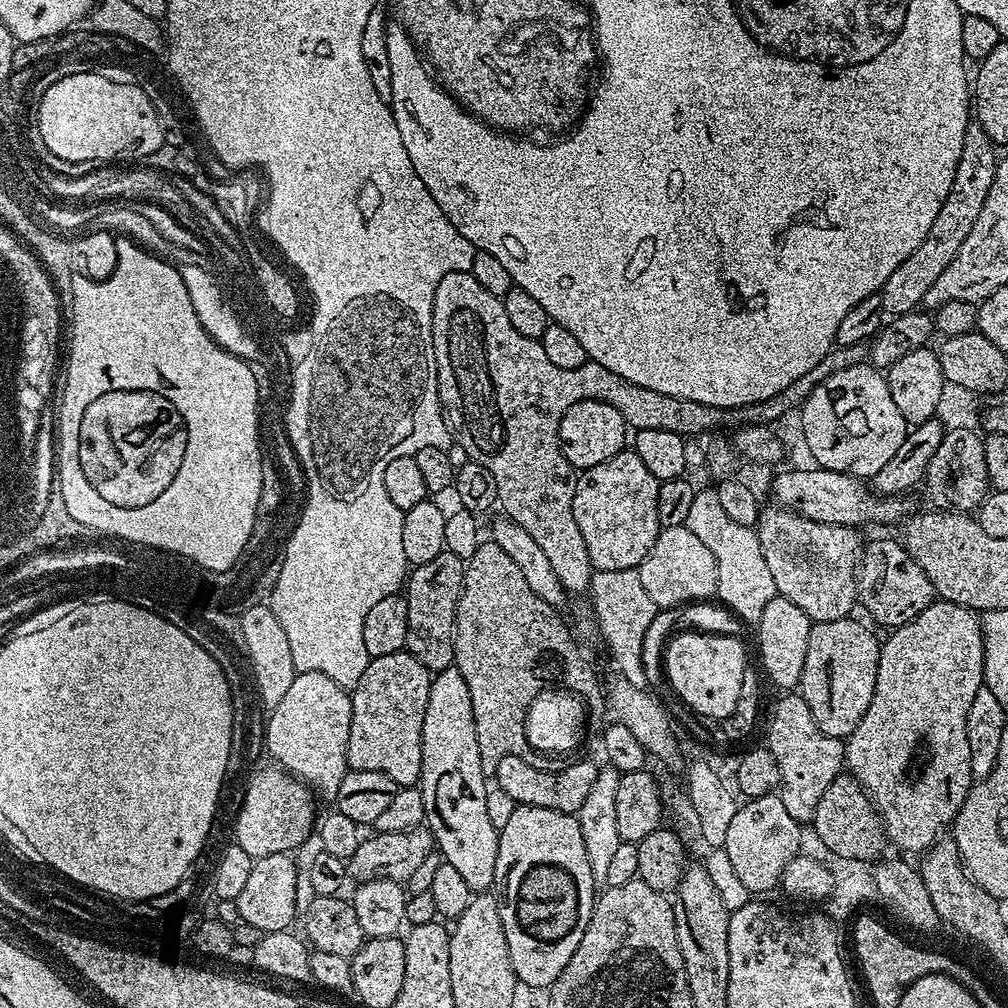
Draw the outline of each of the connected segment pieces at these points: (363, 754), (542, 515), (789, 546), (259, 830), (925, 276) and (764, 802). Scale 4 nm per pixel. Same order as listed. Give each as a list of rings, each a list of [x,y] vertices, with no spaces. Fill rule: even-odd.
[[[407,650],[369,659],[366,674],[358,678],[358,686],[350,692],[352,717],[348,766],[351,771],[378,770],[378,774],[394,778],[398,786],[421,783],[422,722],[432,678],[433,673]]]
[[[451,272],[446,274],[446,278],[442,278],[442,282],[438,282],[438,286],[434,290],[434,318],[432,319],[432,333],[434,334],[434,354],[436,355],[436,365],[438,366],[438,394],[440,395],[440,411],[444,413],[444,421],[448,423],[448,429],[452,431],[453,441],[458,443],[466,450],[469,461],[474,464],[486,466],[486,470],[490,470],[490,474],[494,474],[494,486],[498,486],[498,494],[496,499],[499,507],[504,507],[503,515],[508,517],[518,526],[522,526],[534,541],[538,542],[539,548],[543,549],[543,553],[547,555],[558,578],[561,580],[562,586],[569,594],[575,592],[587,593],[592,587],[592,573],[594,571],[590,562],[590,550],[586,550],[586,542],[582,538],[582,530],[578,530],[578,522],[574,522],[574,490],[576,489],[576,476],[570,462],[566,462],[566,458],[560,449],[560,423],[562,422],[562,414],[566,414],[566,410],[570,410],[570,406],[574,406],[583,400],[597,400],[598,402],[606,402],[610,406],[614,406],[614,410],[618,410],[624,414],[624,421],[628,423],[629,429],[632,430],[670,430],[670,434],[678,434],[685,438],[691,436],[700,436],[703,432],[707,434],[716,434],[721,430],[719,428],[729,428],[735,430],[743,428],[746,424],[762,424],[765,426],[775,425],[775,420],[783,418],[787,412],[795,413],[805,402],[806,398],[810,398],[810,394],[815,388],[826,378],[830,378],[830,374],[834,374],[838,370],[846,370],[846,366],[854,366],[855,364],[863,364],[866,360],[866,352],[860,346],[839,346],[833,347],[832,351],[826,354],[826,358],[822,358],[822,362],[818,362],[818,366],[814,366],[814,370],[806,370],[806,374],[802,374],[802,378],[798,378],[798,382],[790,382],[790,386],[786,386],[786,390],[782,390],[774,398],[766,398],[762,402],[754,402],[747,404],[741,408],[715,408],[714,406],[706,406],[702,402],[690,402],[690,398],[670,398],[670,394],[658,394],[658,390],[646,390],[646,386],[638,386],[634,382],[626,382],[626,378],[622,378],[622,374],[614,374],[614,370],[606,370],[606,366],[602,366],[593,360],[587,360],[582,366],[574,366],[574,370],[562,370],[558,366],[554,366],[554,362],[550,362],[550,357],[546,355],[546,350],[542,350],[539,340],[534,338],[526,338],[526,334],[518,334],[518,330],[514,330],[510,317],[506,314],[506,306],[503,299],[494,294],[490,294],[490,290],[485,290],[478,278],[474,278],[471,272]]]
[[[779,506],[765,507],[760,519],[756,521],[755,533],[758,542],[762,542],[762,556],[770,574],[774,577],[774,586],[779,595],[785,596],[798,610],[802,610],[815,623],[834,622],[853,615],[852,607],[858,604],[858,561],[862,551],[862,539],[855,527],[846,524],[827,524],[802,518],[797,512],[790,512]]]
[[[272,767],[264,768],[261,772],[253,771],[247,777],[248,789],[244,792],[240,813],[236,816],[234,843],[242,846],[242,850],[246,850],[246,854],[250,854],[253,860],[266,858],[270,854],[291,853],[292,848],[298,847],[311,832],[313,835],[318,824],[317,797],[313,789],[283,768]]]
[[[969,123],[966,138],[962,142],[962,158],[958,158],[958,170],[954,170],[954,186],[950,186],[950,194],[946,194],[942,210],[938,210],[938,215],[934,217],[930,234],[922,238],[922,246],[918,246],[918,250],[914,250],[914,254],[910,254],[910,258],[906,258],[906,262],[902,262],[902,266],[890,274],[890,278],[886,278],[879,290],[882,306],[889,317],[917,311],[924,303],[926,290],[930,290],[942,270],[954,262],[954,254],[958,254],[962,242],[966,242],[966,234],[970,234],[970,229],[986,202],[986,194],[990,194],[997,159],[997,145],[993,144],[986,130],[982,130],[980,124]]]
[[[779,795],[753,796],[739,805],[726,831],[724,849],[730,863],[750,894],[764,894],[771,888],[779,889],[786,866],[801,855],[799,824],[790,818],[786,806],[782,806]]]

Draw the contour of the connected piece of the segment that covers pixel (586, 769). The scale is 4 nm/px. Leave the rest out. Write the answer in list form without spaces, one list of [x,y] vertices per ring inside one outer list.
[[[513,756],[502,758],[502,762],[498,762],[494,783],[502,786],[502,790],[506,790],[506,794],[510,794],[510,798],[514,798],[516,804],[542,806],[546,810],[558,810],[569,814],[579,813],[582,802],[586,802],[586,798],[590,795],[590,788],[596,781],[598,764],[592,760],[580,760],[577,764],[558,768],[537,770],[535,766],[522,762],[522,758]]]

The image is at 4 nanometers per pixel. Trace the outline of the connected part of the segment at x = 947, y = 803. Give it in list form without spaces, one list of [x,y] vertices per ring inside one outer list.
[[[937,599],[926,610],[922,610],[922,614],[918,614],[918,618],[914,618],[909,624],[902,625],[901,628],[889,631],[887,633],[888,641],[885,639],[880,645],[880,661],[878,662],[878,678],[876,679],[876,685],[874,686],[874,698],[870,698],[870,706],[866,710],[866,714],[862,714],[862,722],[858,722],[858,726],[850,733],[846,738],[844,746],[844,762],[847,771],[855,778],[860,785],[863,786],[865,792],[868,793],[868,797],[872,799],[873,804],[876,806],[877,812],[880,814],[880,821],[884,823],[884,835],[889,841],[892,840],[901,848],[904,852],[917,852],[917,854],[923,854],[941,839],[945,835],[944,827],[955,825],[956,815],[962,810],[962,802],[966,802],[968,792],[972,789],[974,783],[972,779],[972,771],[970,770],[970,742],[966,742],[966,714],[970,714],[970,706],[974,703],[974,694],[978,694],[978,690],[984,687],[984,629],[982,627],[982,620],[977,613],[973,612],[970,608],[963,608],[958,606],[954,602],[949,600]]]

